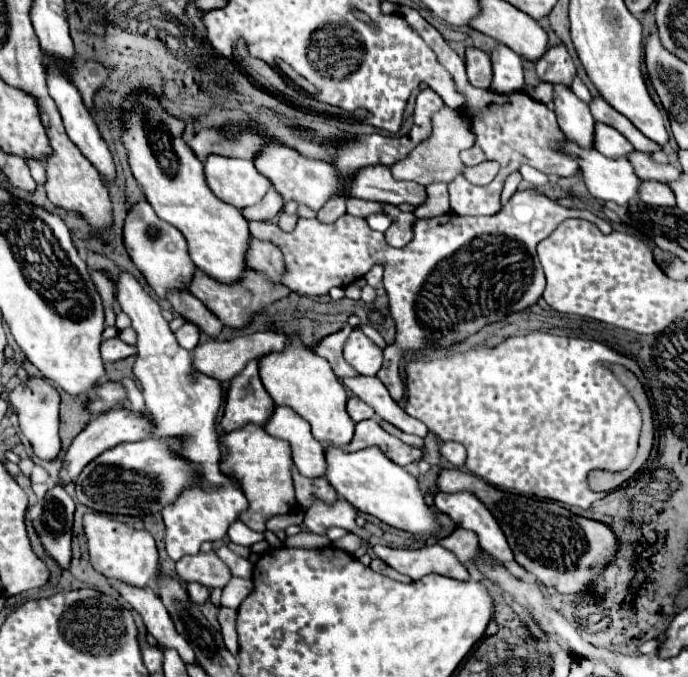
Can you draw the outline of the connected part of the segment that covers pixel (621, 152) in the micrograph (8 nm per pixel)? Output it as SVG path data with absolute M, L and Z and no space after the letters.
M596 122L594 126L594 148L610 158L626 156L628 152L632 152L632 144L618 130L602 122Z

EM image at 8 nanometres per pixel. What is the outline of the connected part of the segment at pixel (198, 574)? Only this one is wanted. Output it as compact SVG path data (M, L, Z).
M214 550L184 556L176 562L176 572L184 582L200 582L206 588L224 588L232 578L230 568L216 556Z

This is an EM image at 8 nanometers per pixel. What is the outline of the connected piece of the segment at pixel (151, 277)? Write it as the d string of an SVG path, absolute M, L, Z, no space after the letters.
M146 200L136 202L128 210L124 220L124 244L132 262L138 266L138 270L160 298L164 298L168 290L188 290L188 282L196 266L188 256L186 240L178 228L160 220Z

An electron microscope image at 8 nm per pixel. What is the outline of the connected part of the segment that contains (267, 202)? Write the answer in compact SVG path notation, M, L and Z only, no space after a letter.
M270 188L260 204L244 208L242 214L246 220L272 220L274 216L278 216L278 212L282 212L282 208L284 208L282 196L274 188Z

